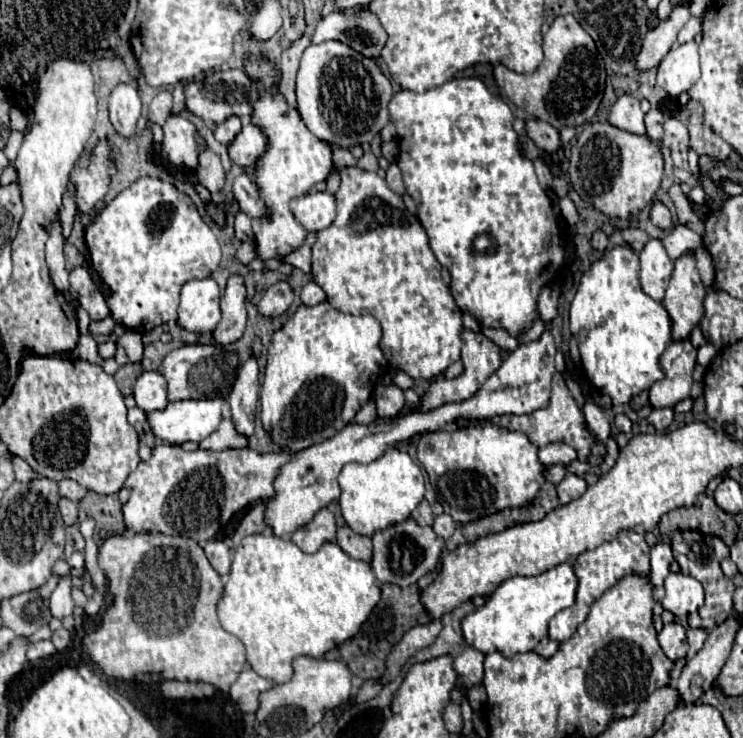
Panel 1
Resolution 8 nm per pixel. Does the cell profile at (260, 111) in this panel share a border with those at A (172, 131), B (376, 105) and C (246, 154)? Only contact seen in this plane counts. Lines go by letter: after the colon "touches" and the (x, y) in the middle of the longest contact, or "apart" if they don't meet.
A: apart
B: touches (310, 129)
C: touches (264, 141)

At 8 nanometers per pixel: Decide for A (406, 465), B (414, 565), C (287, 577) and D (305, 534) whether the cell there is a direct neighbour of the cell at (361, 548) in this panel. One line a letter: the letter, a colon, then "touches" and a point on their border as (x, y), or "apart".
A: touches (357, 532)
B: touches (372, 551)
C: touches (352, 557)
D: touches (336, 534)

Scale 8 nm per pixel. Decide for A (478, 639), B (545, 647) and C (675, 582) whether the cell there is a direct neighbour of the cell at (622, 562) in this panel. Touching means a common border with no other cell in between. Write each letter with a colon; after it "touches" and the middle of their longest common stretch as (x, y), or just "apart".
A: touches (573, 602)
B: touches (553, 638)
C: apart

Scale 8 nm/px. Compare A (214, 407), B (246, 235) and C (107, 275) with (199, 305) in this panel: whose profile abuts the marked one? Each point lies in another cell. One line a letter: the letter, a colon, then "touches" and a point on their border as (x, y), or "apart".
A: apart
B: apart
C: touches (180, 293)

